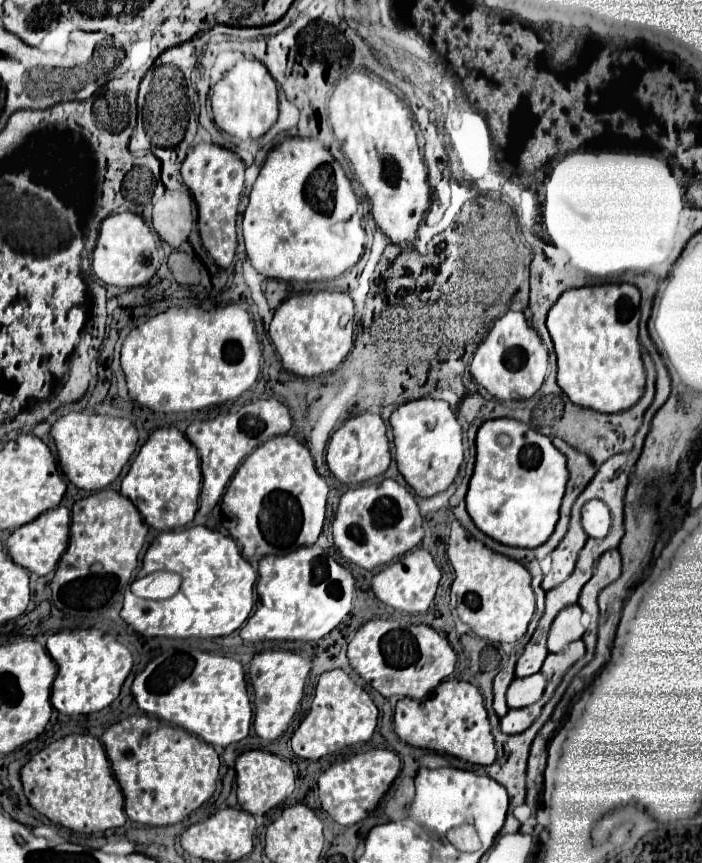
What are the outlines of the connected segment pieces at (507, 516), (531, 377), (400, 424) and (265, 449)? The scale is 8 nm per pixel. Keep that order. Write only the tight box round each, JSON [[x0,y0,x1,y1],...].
[[466,418,566,548],[470,310,548,400],[390,398,464,496],[222,436,328,556]]

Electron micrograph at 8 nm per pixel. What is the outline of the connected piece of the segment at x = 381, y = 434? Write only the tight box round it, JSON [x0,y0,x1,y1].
[326,412,392,484]

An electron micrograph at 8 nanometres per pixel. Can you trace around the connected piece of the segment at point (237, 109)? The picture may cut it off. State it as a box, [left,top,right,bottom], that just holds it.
[212,58,278,140]

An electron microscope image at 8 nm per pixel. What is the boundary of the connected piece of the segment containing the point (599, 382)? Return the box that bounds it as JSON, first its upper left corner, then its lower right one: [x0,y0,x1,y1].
[546,282,646,414]

